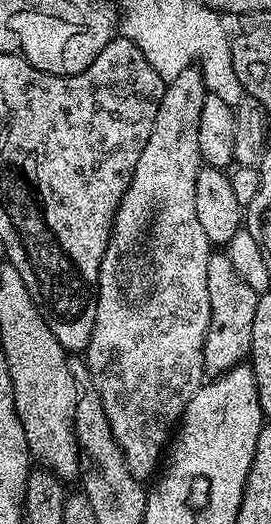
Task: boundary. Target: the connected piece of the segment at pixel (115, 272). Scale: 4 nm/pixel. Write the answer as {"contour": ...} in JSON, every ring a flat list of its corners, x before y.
{"contour":[[194,66,185,68,180,74,176,74,176,78,172,78,166,84,166,92,162,96,161,102,158,103,156,118,152,122,152,134,148,134,148,142,140,154,140,162,136,162,136,170,134,171,132,182,116,210,114,225,110,227,108,246,104,250,104,258,100,262,100,274,98,275,96,322,92,326,92,338,88,342,84,353,86,369,90,371,90,380,100,394,100,402,104,406,104,414,108,414,108,422,112,426,112,434,128,462,128,470,140,482,149,481,159,471,160,457,167,447,168,437,171,435,172,429,175,427,176,421,181,417,183,410,188,406,190,399,202,387,206,376,206,371,204,370,204,338,206,337,208,322,210,321,208,258,212,251,212,245,200,226,200,218,196,218,196,174,204,167,202,155,200,154,198,131,200,130,200,109,204,106,204,98,207,94,206,76]]}

